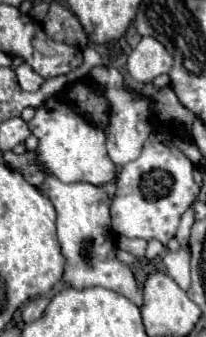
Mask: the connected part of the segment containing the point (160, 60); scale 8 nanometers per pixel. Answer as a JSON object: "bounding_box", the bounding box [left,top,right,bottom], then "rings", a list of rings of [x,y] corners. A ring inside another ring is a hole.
{"bounding_box":[128,37,172,83],"rings":[[[142,37],[142,41],[128,55],[128,73],[140,81],[150,83],[162,73],[168,73],[172,67],[170,53],[154,37]]]}

